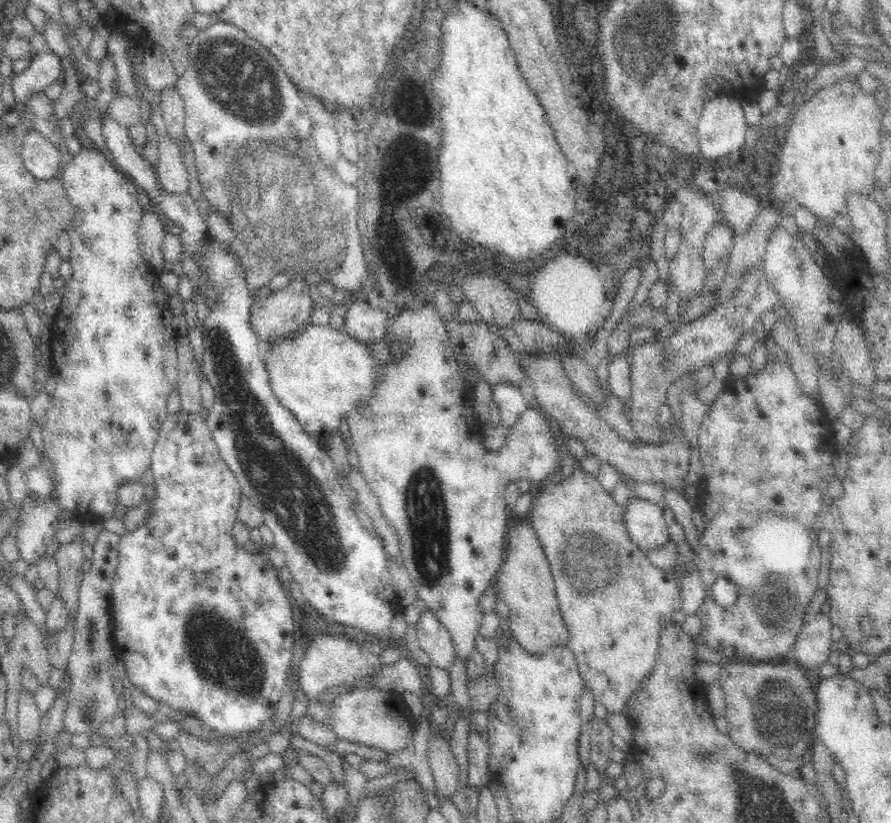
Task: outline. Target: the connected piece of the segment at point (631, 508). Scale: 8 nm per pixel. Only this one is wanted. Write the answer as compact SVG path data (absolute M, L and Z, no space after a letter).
M632 496L623 512L629 540L644 554L669 543L663 510L659 503Z

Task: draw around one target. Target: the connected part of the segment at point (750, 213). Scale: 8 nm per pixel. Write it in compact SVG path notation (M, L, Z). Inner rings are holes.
M727 185L719 193L714 194L718 216L724 218L726 224L736 234L742 234L758 211L758 198L751 196L750 192L738 190Z

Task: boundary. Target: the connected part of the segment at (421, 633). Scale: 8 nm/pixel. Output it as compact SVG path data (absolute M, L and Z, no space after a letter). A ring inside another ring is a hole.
M419 599L415 603L421 610L418 622L414 626L416 640L420 648L431 658L433 666L438 666L438 668L448 671L455 656L452 637L424 603Z

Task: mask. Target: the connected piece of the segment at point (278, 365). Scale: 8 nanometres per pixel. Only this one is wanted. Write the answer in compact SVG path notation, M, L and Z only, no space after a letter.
M308 322L306 325L294 336L268 340L268 344L263 347L266 373L272 394L278 402L297 418L308 434L326 443L330 434L338 430L342 416L346 417L350 410L354 410L358 400L366 400L370 396L376 382L376 372L384 362L370 355L367 343L358 342L345 333L337 332L329 324L321 326Z

